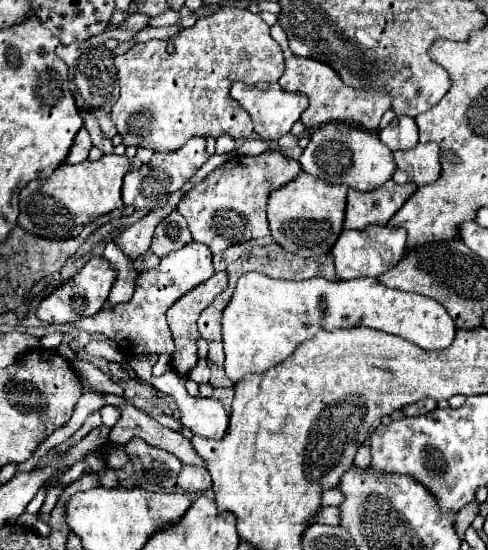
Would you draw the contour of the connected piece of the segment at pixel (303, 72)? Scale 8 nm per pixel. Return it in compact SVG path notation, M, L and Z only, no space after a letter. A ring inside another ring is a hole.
M276 24L272 26L272 38L280 44L282 52L284 52L284 74L280 78L280 84L282 88L290 90L290 92L302 92L310 98L310 106L308 110L302 114L302 122L308 130L314 130L326 122L336 122L336 120L342 120L342 122L352 122L360 128L366 128L366 130L376 130L378 128L378 122L382 118L382 114L386 110L390 110L390 96L386 92L366 92L366 90L354 90L350 86L346 86L340 76L326 64L318 62L318 60L312 60L312 58L298 58L290 52L288 48L288 40L286 40L286 34L282 32L282 28Z

